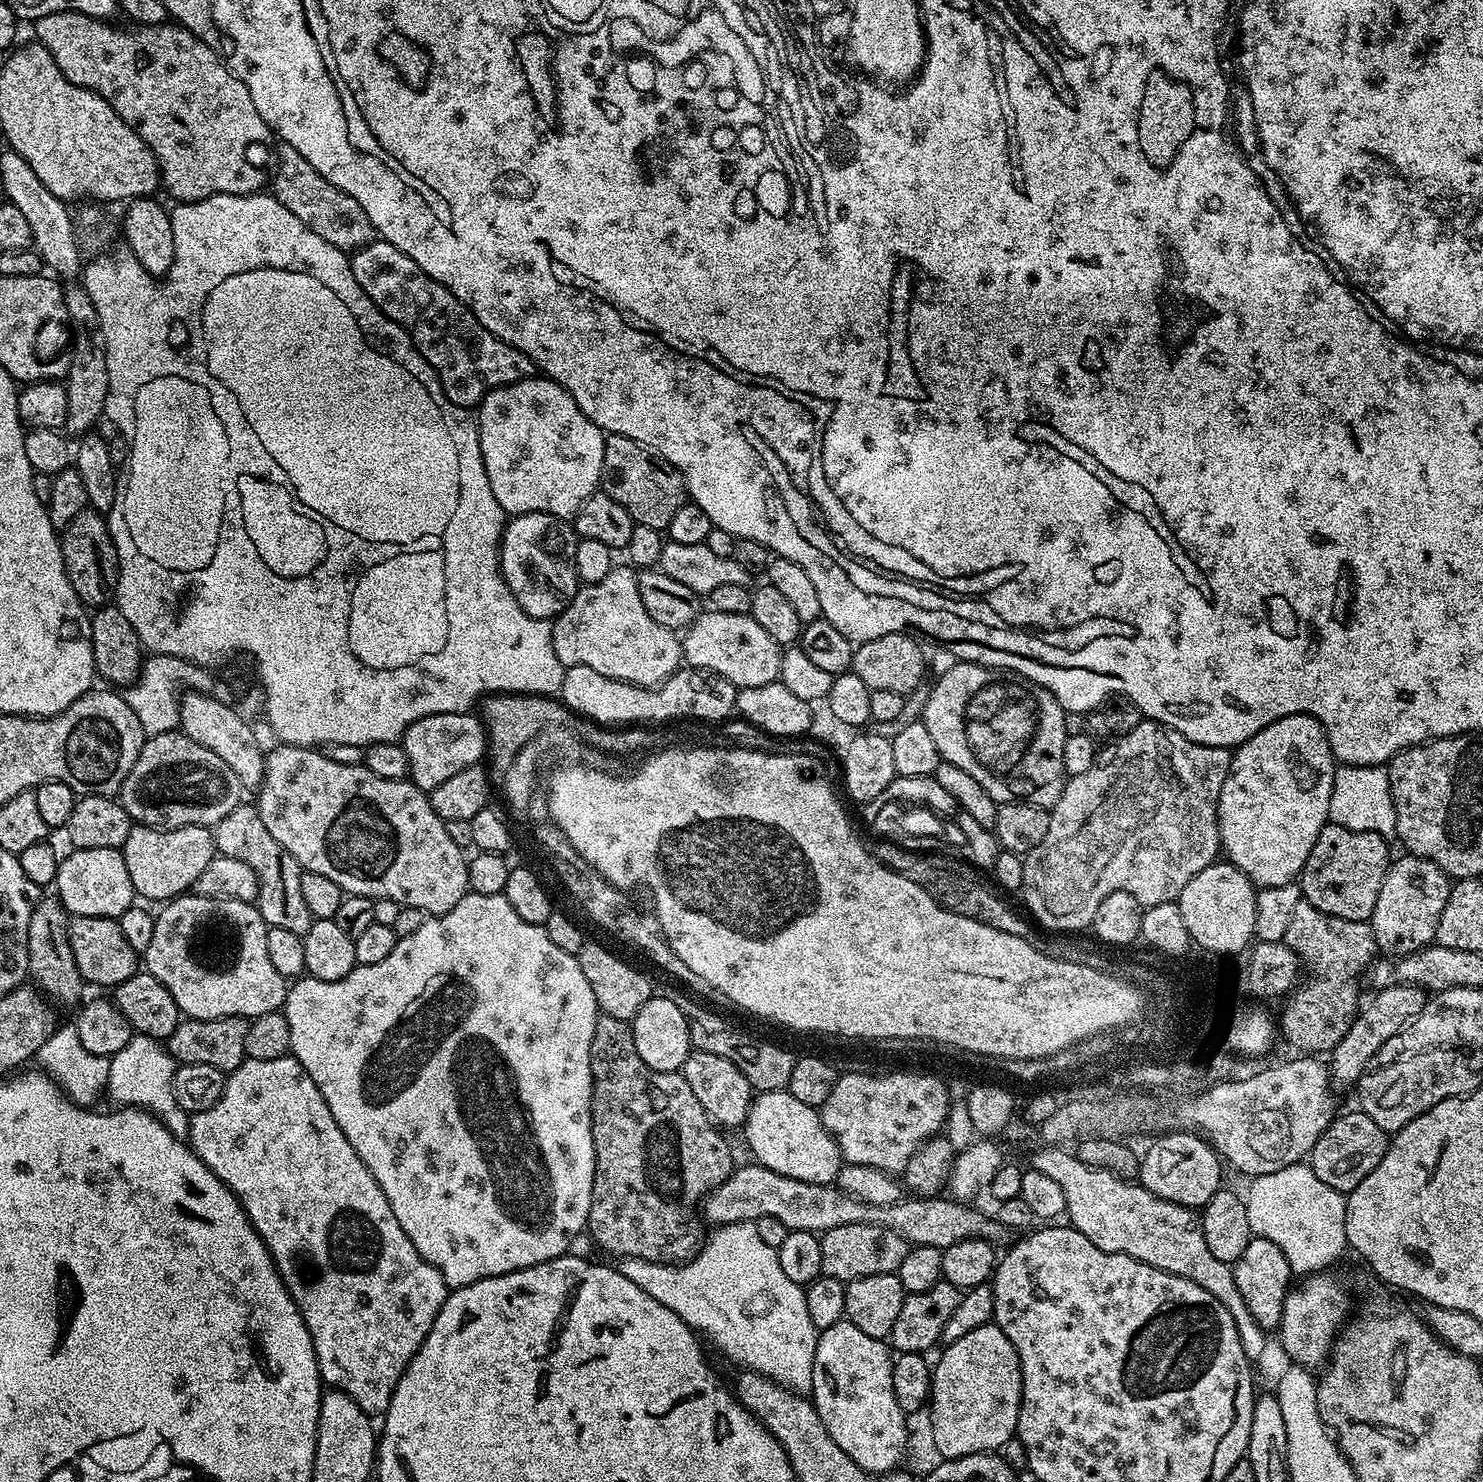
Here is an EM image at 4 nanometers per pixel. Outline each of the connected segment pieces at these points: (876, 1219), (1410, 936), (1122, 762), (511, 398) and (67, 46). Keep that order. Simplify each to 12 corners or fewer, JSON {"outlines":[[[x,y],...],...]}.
{"outlines":[[[755,1162],[702,1201],[709,1225],[778,1218],[793,1232],[877,1224],[912,1246],[996,1242],[951,1198],[874,1206]],[[1411,854],[1393,859],[1370,921],[1399,958],[1435,941],[1449,876]],[[1147,718],[1067,777],[1031,919],[1179,901],[1221,851],[1229,749]],[[537,374],[478,405],[505,514],[568,520],[605,433]],[[46,14],[35,39],[189,204],[260,192],[250,90],[179,22]]]}

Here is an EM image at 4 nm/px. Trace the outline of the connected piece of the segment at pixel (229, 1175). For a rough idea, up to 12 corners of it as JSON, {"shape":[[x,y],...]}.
{"shape":[[291,1054],[186,1140],[366,1413],[450,1289]]}

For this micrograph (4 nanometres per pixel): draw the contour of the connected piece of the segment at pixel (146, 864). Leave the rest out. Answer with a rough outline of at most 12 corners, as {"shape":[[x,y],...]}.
{"shape":[[134,826],[137,897],[185,895],[217,855],[211,827]]}

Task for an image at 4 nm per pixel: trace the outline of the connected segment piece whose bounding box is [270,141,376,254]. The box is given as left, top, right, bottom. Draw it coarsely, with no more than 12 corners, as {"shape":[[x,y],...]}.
{"shape":[[279,141],[270,192],[346,253],[375,239],[350,194]]}

